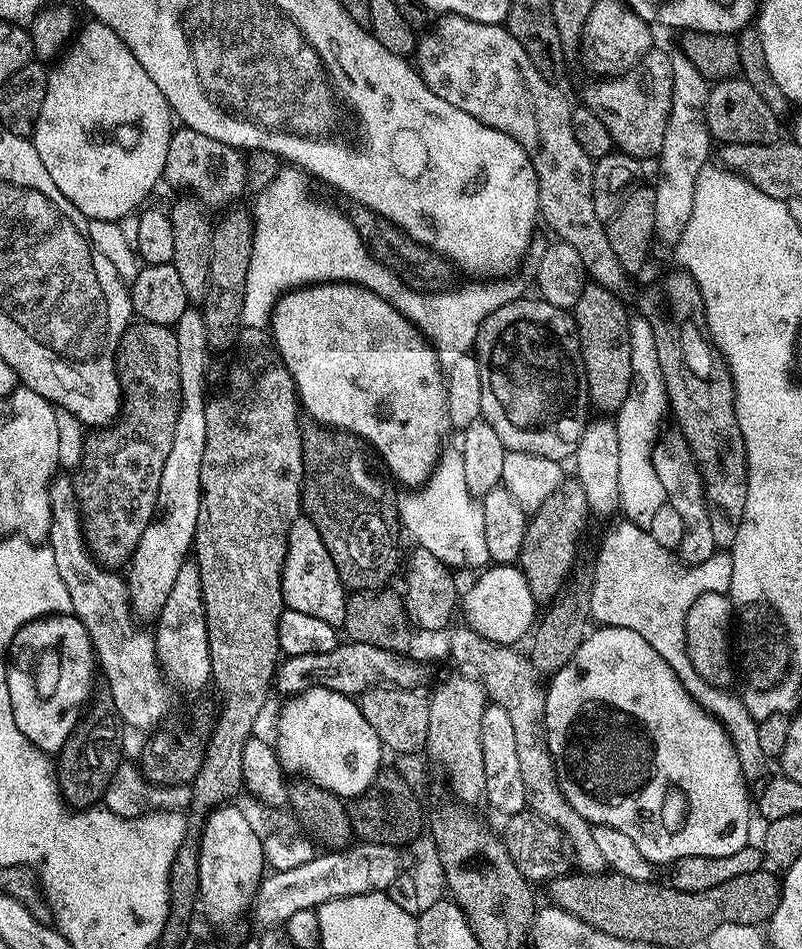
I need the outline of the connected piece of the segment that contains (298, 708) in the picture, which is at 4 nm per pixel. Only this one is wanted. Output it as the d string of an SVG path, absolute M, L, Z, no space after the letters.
M310 688L287 704L280 712L274 739L276 757L285 773L303 774L341 798L361 796L381 770L382 745L374 726L362 718L357 701L337 692Z

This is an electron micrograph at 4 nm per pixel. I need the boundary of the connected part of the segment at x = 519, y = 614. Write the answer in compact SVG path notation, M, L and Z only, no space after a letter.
M510 564L488 566L462 596L462 612L467 627L474 629L482 638L495 644L519 645L519 640L533 631L538 620L538 601L530 590L526 578L519 567Z

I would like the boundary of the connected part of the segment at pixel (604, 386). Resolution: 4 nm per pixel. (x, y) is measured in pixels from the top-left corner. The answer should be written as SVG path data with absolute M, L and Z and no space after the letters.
M595 282L585 283L578 298L574 315L580 330L580 355L588 379L588 394L593 405L615 410L626 402L632 385L630 366L630 315L617 293L603 288Z

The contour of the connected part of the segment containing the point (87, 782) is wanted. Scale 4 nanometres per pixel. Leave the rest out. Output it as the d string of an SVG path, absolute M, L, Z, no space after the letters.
M89 711L76 725L75 732L55 757L56 785L60 787L61 797L69 809L87 810L99 805L106 794L106 786L110 786L110 778L114 778L122 762L120 744L116 741L120 736L119 730L115 728L118 717L115 711L107 711Z

